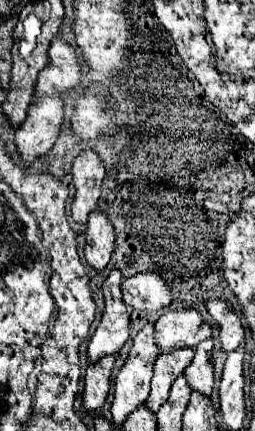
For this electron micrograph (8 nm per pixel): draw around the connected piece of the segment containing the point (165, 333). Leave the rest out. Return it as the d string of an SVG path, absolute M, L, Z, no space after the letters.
M194 308L170 310L156 320L156 342L160 352L182 346L198 346L212 336L212 326Z

